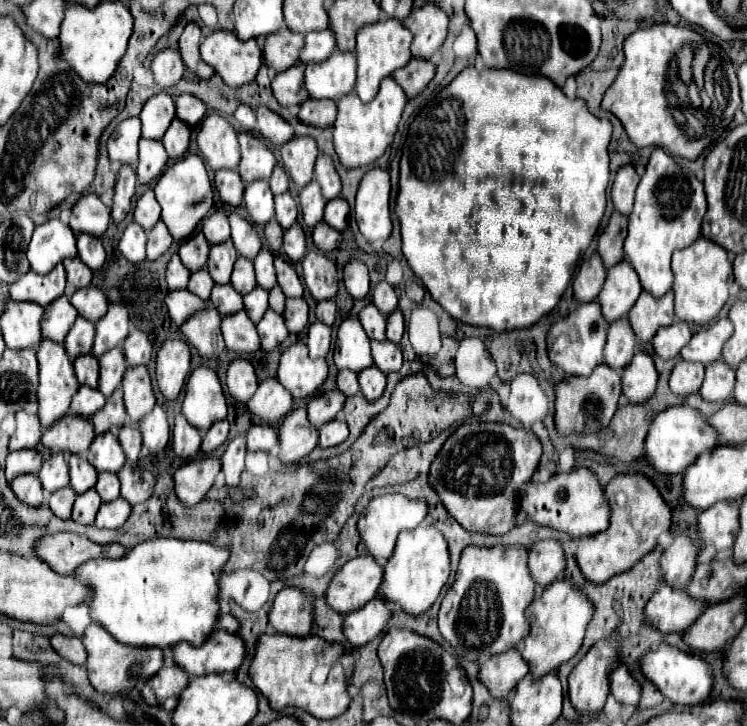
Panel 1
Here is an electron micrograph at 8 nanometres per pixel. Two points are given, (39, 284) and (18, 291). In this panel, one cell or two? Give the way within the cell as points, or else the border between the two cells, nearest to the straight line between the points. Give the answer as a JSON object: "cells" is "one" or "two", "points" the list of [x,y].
{"cells":"one","points":[[30,282]]}

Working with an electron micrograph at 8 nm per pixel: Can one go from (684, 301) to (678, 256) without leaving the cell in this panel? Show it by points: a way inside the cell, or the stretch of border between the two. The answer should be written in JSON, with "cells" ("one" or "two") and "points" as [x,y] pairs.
{"cells":"one","points":[[690,295],[680,269]]}

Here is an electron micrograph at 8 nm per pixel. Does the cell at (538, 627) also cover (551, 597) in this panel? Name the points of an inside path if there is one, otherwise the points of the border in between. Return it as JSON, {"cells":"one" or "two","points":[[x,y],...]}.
{"cells":"one","points":[[545,612]]}

